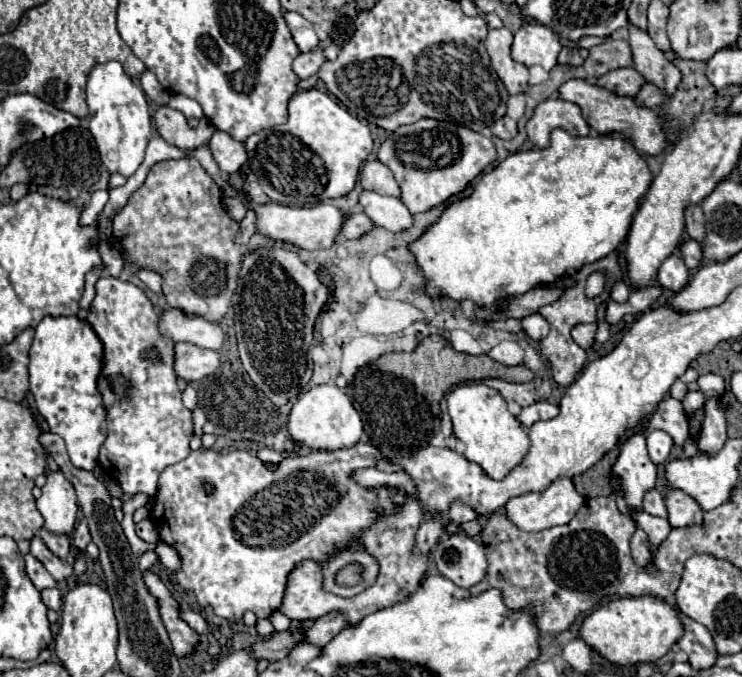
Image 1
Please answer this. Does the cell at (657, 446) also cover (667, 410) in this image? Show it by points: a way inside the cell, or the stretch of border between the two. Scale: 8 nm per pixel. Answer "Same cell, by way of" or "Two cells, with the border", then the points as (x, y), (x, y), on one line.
Two cells, with the border (650, 429), (666, 431), (666, 433), (668, 433), (668, 435), (670, 435), (670, 437), (672, 437), (672, 439), (674, 440), (676, 449)

